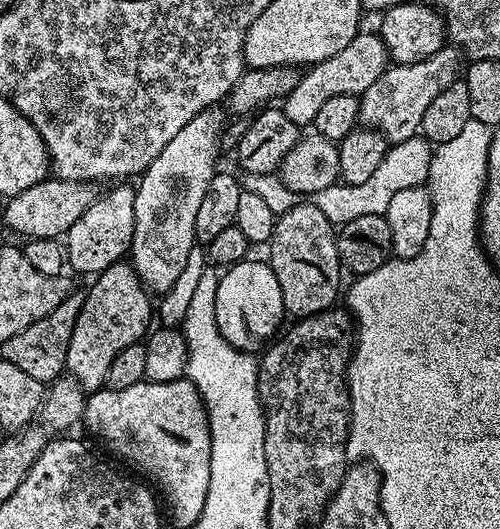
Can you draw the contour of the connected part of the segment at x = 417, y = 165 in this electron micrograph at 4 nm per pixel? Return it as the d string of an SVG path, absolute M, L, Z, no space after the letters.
M416 136L390 145L379 163L379 168L375 169L367 183L353 186L337 183L311 194L309 201L319 208L323 216L334 226L345 225L360 216L384 214L395 192L403 192L403 188L425 186L428 183L433 151L434 147L424 136Z

